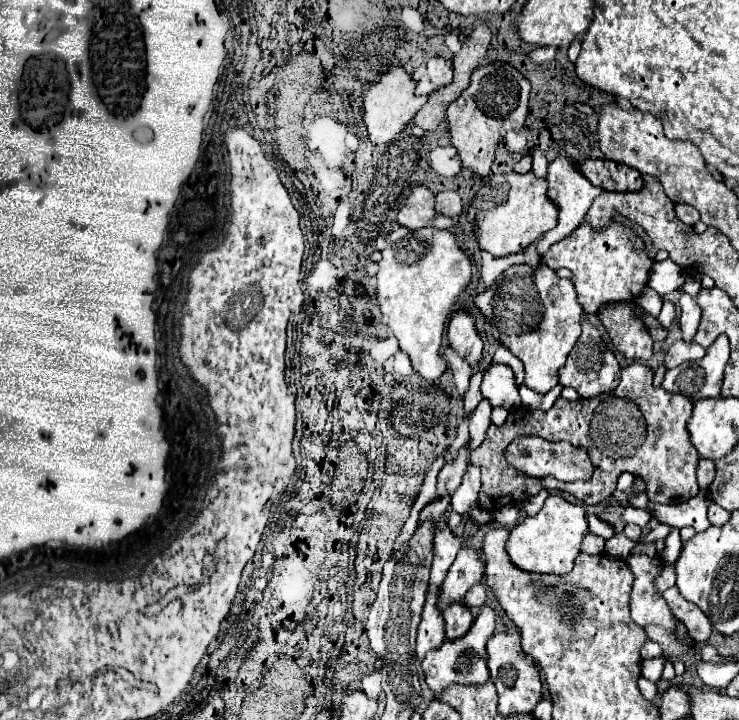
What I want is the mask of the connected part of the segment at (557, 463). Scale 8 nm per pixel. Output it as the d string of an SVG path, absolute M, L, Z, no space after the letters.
M521 436L515 438L506 448L507 462L516 470L528 474L528 476L554 476L564 482L572 480L590 480L592 478L592 462L582 448L570 448L568 442L549 442L538 436Z

